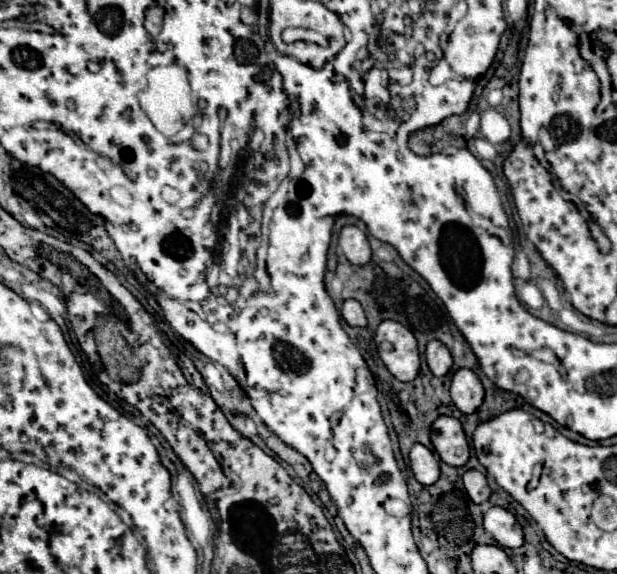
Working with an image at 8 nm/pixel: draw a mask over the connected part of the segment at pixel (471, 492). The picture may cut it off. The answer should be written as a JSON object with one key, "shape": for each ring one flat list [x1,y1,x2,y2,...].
{"shape":[[468,470,464,474,464,488,474,504,484,504,490,498,490,488,488,488,486,476,478,470]]}

